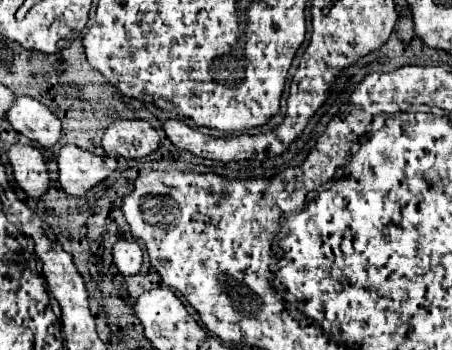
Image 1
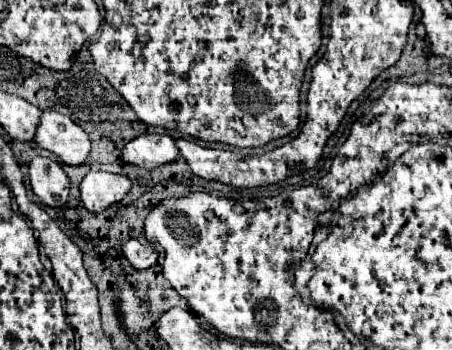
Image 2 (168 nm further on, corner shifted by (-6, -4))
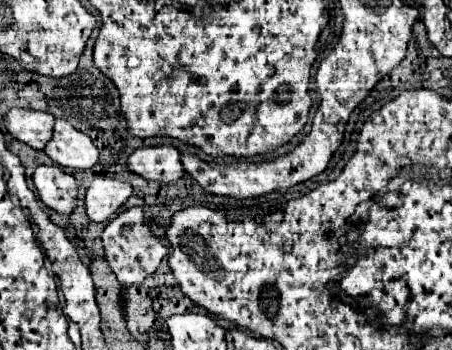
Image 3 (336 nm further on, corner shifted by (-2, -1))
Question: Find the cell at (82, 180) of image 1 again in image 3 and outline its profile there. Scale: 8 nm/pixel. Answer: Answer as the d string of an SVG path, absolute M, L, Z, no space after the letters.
M95 175L85 195L85 209L89 219L95 223L111 219L119 211L119 207L131 197L131 193L133 187L129 183Z

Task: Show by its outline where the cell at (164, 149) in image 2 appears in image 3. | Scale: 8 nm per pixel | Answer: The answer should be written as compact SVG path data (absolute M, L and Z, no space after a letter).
M171 145L163 147L145 147L129 155L127 169L135 175L141 175L149 181L175 183L183 177L183 165L179 151Z

